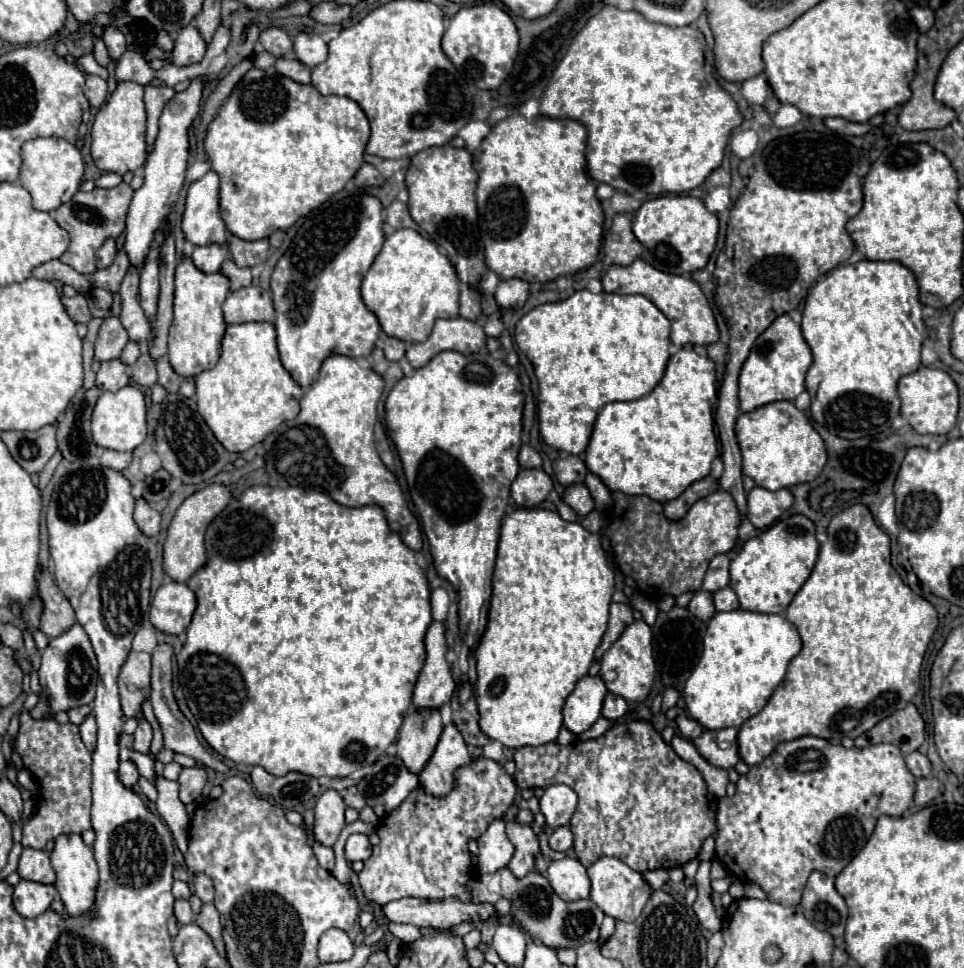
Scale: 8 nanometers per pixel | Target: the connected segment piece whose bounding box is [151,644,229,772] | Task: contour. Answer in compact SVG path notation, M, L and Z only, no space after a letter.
M157 644L153 650L153 674L151 674L151 704L155 710L155 716L161 724L163 730L163 740L165 740L165 748L173 750L173 752L181 752L185 756L191 756L197 760L197 764L203 764L207 768L213 768L217 772L227 772L229 768L221 762L215 760L197 740L193 724L181 714L175 696L173 696L173 684L171 684L171 656L173 656L173 648L169 644Z

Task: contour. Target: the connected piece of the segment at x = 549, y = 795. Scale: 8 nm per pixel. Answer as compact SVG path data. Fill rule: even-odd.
M555 784L555 786L545 788L539 804L541 804L541 812L547 820L547 826L559 828L559 826L569 824L569 820L575 812L575 806L577 806L577 794L569 786Z

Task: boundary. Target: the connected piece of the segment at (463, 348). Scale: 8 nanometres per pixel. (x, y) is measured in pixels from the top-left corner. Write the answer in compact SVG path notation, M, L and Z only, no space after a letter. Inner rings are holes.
M457 316L449 320L437 320L431 336L421 344L411 344L407 348L405 358L413 368L421 368L443 350L471 354L483 346L485 346L483 328L473 320L465 320Z

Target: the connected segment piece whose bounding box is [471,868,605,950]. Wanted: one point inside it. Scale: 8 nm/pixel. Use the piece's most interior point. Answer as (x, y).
(539, 912)

